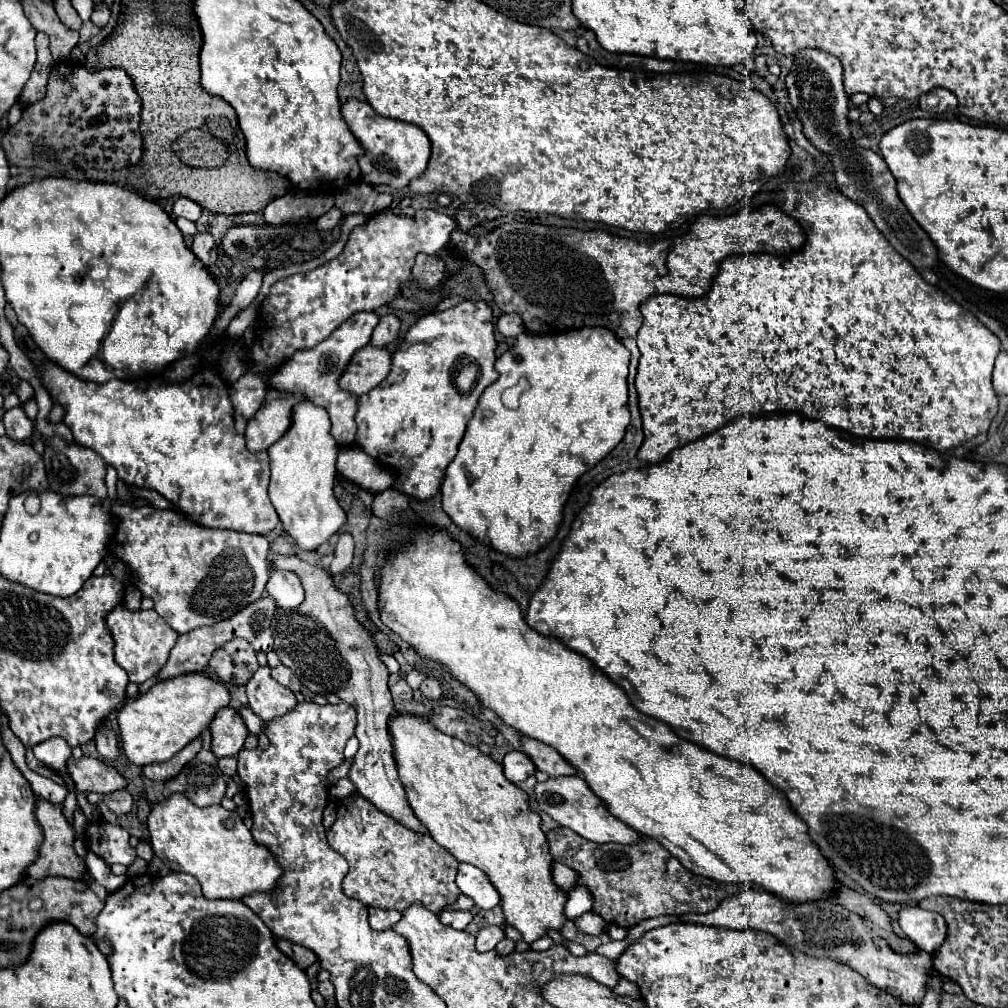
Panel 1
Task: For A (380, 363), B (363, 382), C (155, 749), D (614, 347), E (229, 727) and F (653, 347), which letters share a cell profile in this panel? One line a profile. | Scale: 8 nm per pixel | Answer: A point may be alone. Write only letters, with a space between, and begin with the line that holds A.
A B
C
D
E
F

